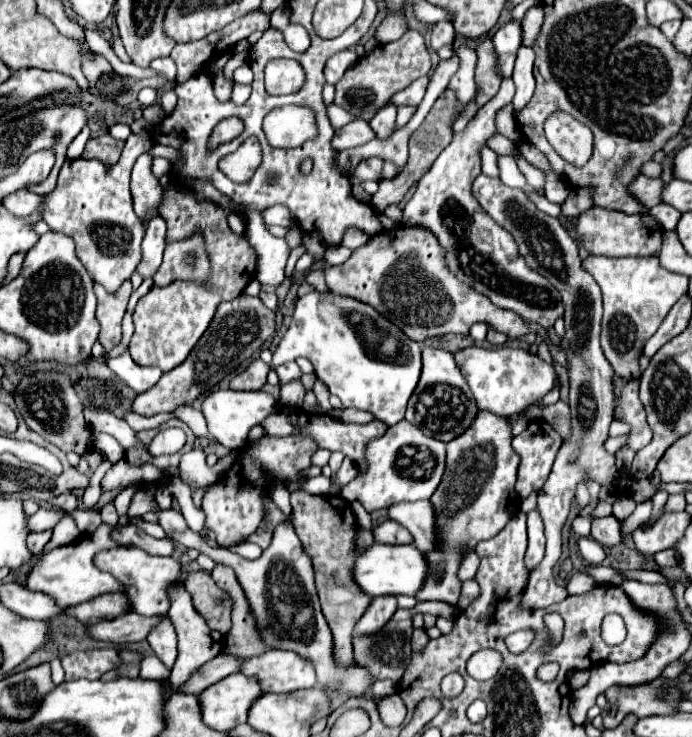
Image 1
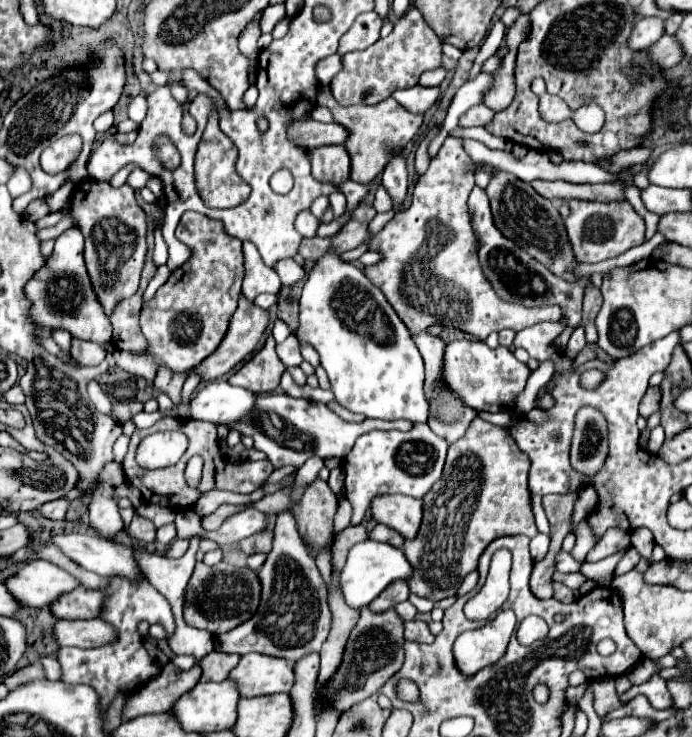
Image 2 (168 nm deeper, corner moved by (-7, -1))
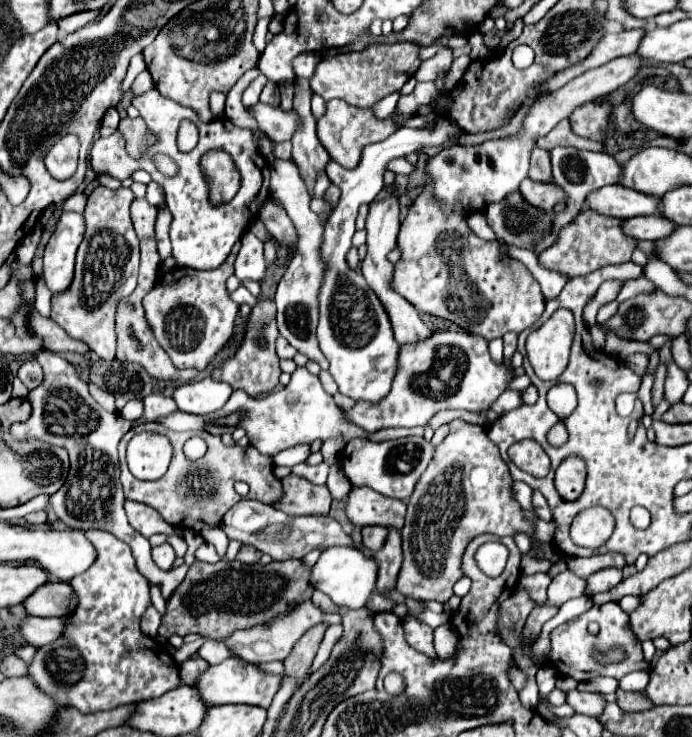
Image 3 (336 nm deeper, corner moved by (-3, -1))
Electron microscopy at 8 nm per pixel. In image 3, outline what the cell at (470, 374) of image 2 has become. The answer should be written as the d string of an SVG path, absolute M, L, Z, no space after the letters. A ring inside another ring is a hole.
M437 331L431 339L421 341L417 345L401 345L399 367L393 379L393 387L389 395L377 405L369 405L359 401L351 411L347 411L347 419L365 431L377 431L383 427L417 427L425 425L437 411L441 409L467 409L467 411L489 411L493 401L507 391L507 385L513 381L513 369L507 363L495 363L489 355L487 341L483 337L471 335L467 331Z

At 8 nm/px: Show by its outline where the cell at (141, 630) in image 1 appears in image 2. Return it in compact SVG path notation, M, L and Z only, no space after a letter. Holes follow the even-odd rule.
M57 619L53 625L53 637L57 645L73 645L73 647L97 647L113 641L113 627L105 625L105 621L89 619L89 621L63 621Z

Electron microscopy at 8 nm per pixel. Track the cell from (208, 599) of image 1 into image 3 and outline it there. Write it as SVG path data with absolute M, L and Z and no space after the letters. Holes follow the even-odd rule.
M221 559L219 563L211 565L211 563L203 563L203 561L195 561L189 567L189 573L185 577L185 581L175 589L175 593L171 595L171 599L167 601L167 613L161 621L159 627L159 635L169 639L169 635L189 635L189 633L199 633L203 637L227 637L231 635L235 629L247 629L259 623L265 623L269 619L273 619L279 613L285 613L289 603L295 601L303 601L309 599L313 595L313 585L309 585L309 573L311 567L305 567L303 561L297 559L289 559L289 561L273 561L269 565L245 565L239 561L229 561L229 559Z

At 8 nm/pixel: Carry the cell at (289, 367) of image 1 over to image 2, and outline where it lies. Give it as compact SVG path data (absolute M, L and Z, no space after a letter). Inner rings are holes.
M293 335L287 337L283 343L277 345L277 355L279 355L279 359L281 359L287 367L301 365L301 361L303 361L303 357L301 357L301 353L299 353L299 343L297 343L297 339L295 339Z

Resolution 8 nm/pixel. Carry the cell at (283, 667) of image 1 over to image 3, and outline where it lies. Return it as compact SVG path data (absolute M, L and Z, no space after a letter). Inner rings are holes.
M225 659L219 665L209 667L197 681L197 691L201 695L201 699L207 705L225 705L225 703L247 703L247 705L259 705L259 707L269 707L273 695L279 691L283 677L281 675L273 675L273 673L265 673L263 669L259 669L257 665L251 663L243 663L239 659Z

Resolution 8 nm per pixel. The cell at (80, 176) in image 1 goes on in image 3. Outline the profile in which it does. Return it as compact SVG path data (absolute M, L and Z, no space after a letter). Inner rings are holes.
M97 187L85 205L87 231L77 251L75 279L71 287L51 299L51 319L61 325L69 337L85 341L101 359L115 359L115 309L117 303L131 295L137 285L139 267L139 239L133 231L129 205L133 191L119 187L111 191Z

